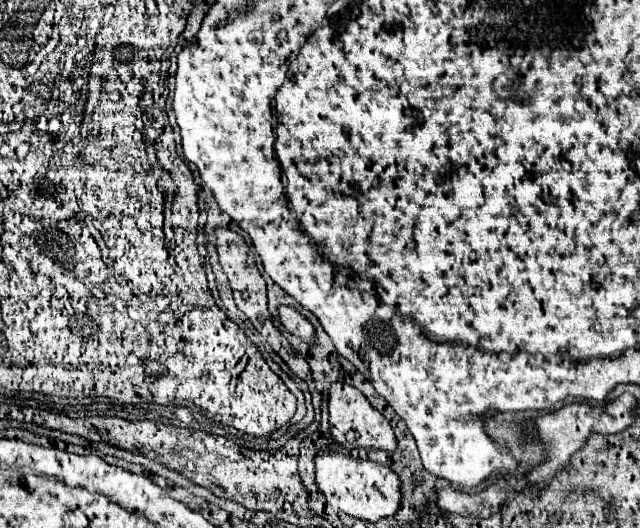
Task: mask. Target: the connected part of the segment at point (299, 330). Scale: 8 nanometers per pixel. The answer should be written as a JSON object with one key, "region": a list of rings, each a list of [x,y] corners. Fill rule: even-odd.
{"region":[[[281,305],[277,313],[279,313],[279,323],[285,327],[285,331],[289,331],[291,335],[299,337],[309,345],[315,345],[315,327],[309,323],[305,315],[301,315],[297,309],[287,305]]]}

